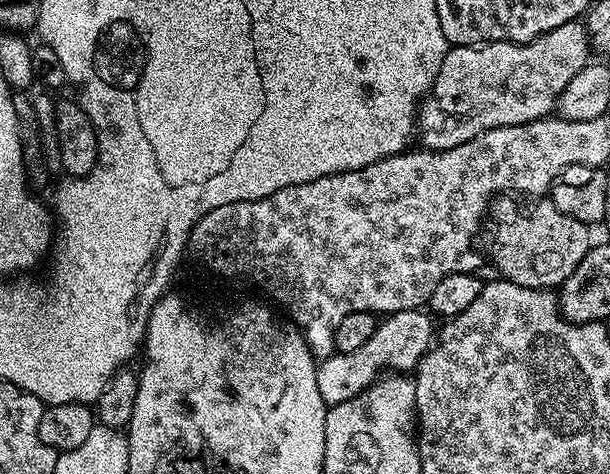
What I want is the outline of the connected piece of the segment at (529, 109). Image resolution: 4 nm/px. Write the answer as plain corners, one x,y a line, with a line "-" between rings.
582,22
557,25
544,35
538,35
527,43
484,43
473,47
452,46
441,69
437,73
431,90
423,96
417,108
417,139
428,151
444,151
465,141
473,141
481,133
498,127
512,127
532,123
535,119
546,119
559,101
559,94
589,62
587,29

